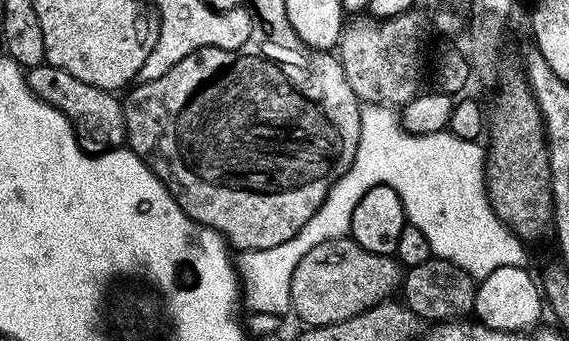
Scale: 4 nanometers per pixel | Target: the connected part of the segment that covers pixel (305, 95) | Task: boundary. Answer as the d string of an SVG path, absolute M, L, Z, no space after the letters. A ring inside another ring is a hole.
M291 25L283 27L285 33L281 33L281 41L257 41L257 37L253 37L253 41L243 43L243 47L235 50L218 50L214 46L195 50L185 59L180 59L165 75L160 75L159 79L134 84L123 97L128 148L162 181L175 203L179 203L190 219L198 221L206 229L220 233L237 251L263 251L279 247L279 243L287 243L287 239L299 235L303 223L307 223L307 219L319 211L331 187L349 170L359 147L362 102L358 101L355 91L351 91L351 83L347 83L347 75L340 60L329 51L309 50L299 35L295 35Z

